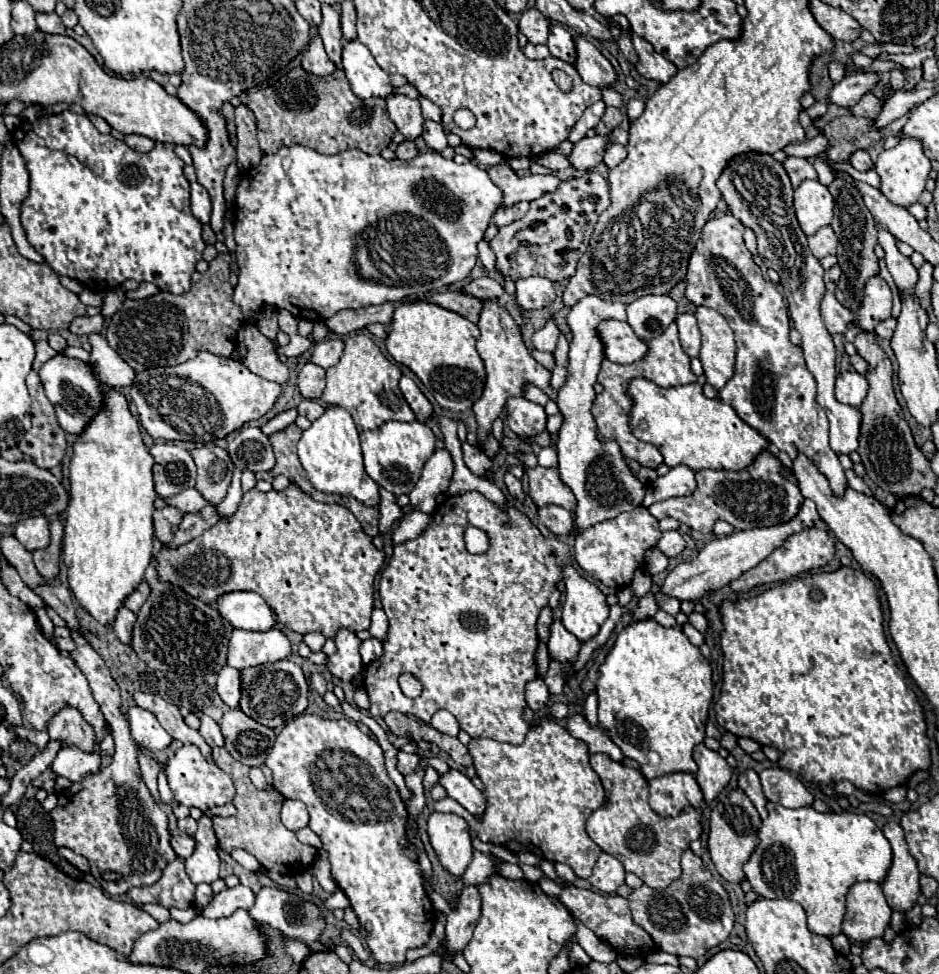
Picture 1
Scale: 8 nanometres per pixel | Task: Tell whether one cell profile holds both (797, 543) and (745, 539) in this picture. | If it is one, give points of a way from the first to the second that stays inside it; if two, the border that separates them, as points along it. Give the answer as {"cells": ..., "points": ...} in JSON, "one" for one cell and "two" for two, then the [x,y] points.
{"cells":"two","points":[[751,568],[754,568],[764,558],[767,558],[774,551],[774,548],[782,545],[783,541],[788,536],[791,536],[791,533],[816,526]]}

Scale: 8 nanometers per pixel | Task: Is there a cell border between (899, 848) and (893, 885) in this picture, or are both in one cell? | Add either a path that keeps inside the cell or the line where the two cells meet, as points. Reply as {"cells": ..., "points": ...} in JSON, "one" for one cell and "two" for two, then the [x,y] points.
{"cells":"one","points":[[899,867]]}

